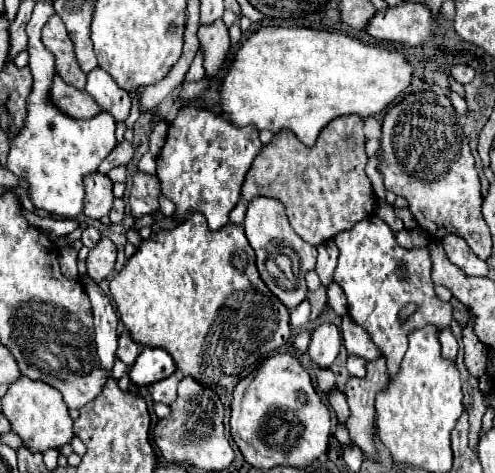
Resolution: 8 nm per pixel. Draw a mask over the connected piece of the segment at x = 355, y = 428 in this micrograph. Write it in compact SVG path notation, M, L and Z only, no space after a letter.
M380 356L373 361L373 365L371 363L367 365L367 377L363 379L351 377L347 383L347 403L351 409L351 417L347 419L347 429L353 443L369 457L375 453L373 401L375 401L375 395L385 387L387 379L389 379L387 365L383 356Z

